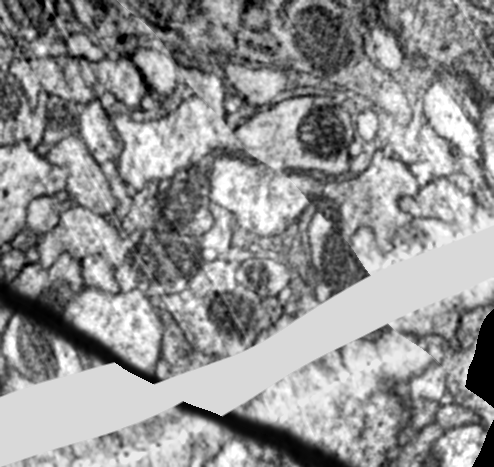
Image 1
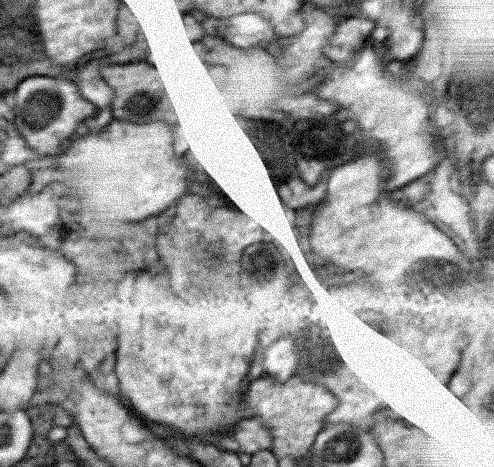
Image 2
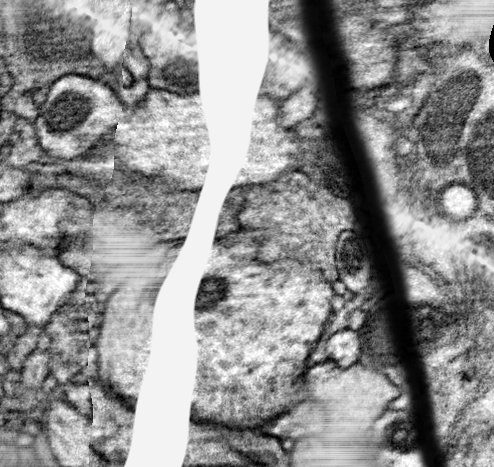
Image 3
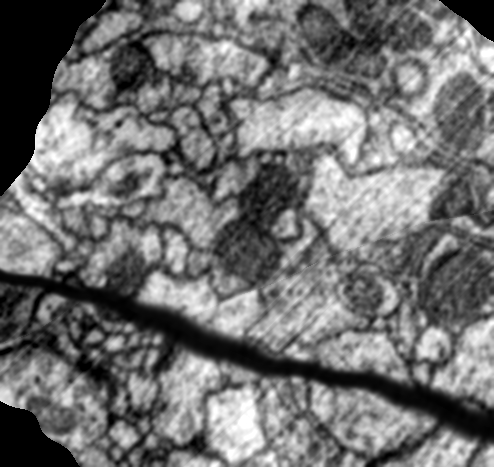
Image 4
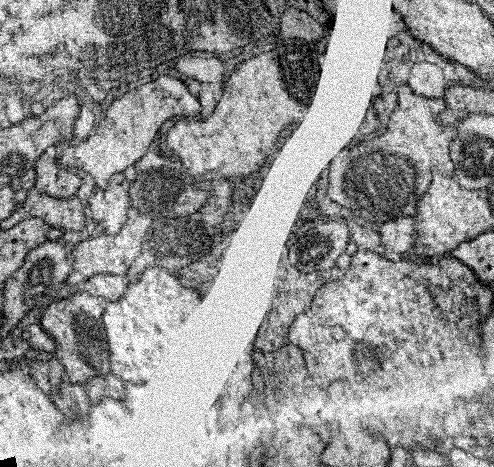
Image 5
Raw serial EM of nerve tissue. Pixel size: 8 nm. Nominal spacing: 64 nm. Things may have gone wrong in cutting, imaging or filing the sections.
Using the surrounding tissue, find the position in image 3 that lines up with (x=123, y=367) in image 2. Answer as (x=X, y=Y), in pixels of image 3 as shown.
(x=106, y=342)

